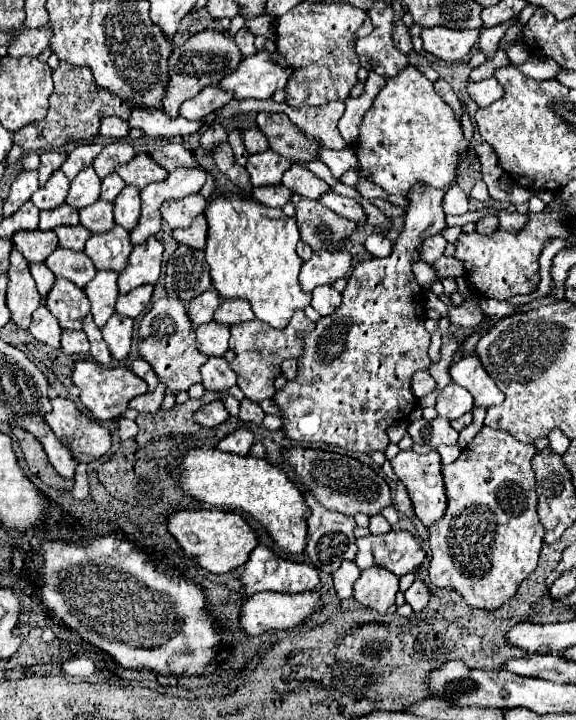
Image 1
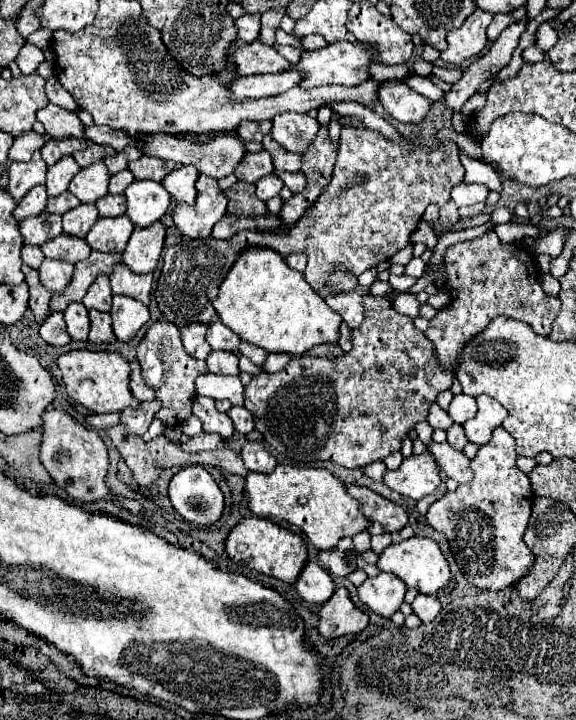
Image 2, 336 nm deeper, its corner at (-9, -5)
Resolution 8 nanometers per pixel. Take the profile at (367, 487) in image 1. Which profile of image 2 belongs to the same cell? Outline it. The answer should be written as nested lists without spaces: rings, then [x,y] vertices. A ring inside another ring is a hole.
[[[349,484],[347,492],[361,502],[361,508],[363,508],[361,512],[365,514],[365,518],[371,522],[379,522],[385,532],[399,532],[407,524],[405,510],[393,504],[391,500],[383,498],[381,494],[355,484]]]

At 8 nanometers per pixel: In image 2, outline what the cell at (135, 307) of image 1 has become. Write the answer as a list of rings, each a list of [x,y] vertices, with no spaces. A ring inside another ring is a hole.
[[[117,266],[113,274],[109,276],[113,294],[125,294],[131,296],[143,304],[149,306],[149,296],[151,296],[151,286],[153,286],[153,274],[133,274],[127,266]]]

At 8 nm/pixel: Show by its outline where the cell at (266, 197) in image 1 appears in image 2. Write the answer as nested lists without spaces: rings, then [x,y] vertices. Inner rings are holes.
[[[269,174],[269,176],[263,176],[255,186],[257,186],[257,198],[267,202],[273,196],[277,196],[283,190],[285,184],[283,184],[283,180],[277,174]]]

